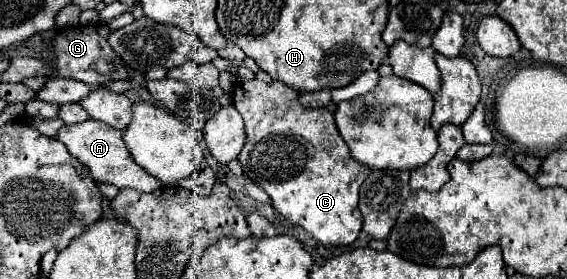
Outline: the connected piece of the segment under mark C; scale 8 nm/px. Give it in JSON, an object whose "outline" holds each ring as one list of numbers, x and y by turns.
{"outline":[[258,80,238,82,238,84,236,84,236,88,234,88,234,106,236,106,236,110,242,114,244,124,246,124,246,144,244,144,244,148,242,148,240,156,238,156,238,160,240,160,242,168,244,168,244,174,246,174,250,180,254,180,264,192,268,192,268,196,270,196,270,200,272,200,272,206,274,206,284,218,288,218,288,220,294,222,296,226,302,226,306,232,310,232,310,234,312,234,318,242,322,242,324,246,348,246,348,244,352,244,352,242,358,238,360,230,362,230,362,214,360,214,360,210,358,210,358,190,360,190,362,182,368,178,370,168,364,166,364,164,360,164,360,162,356,162,356,160,352,160,350,150,348,150,348,146,344,144,344,140,340,138,338,128,336,128,336,124,334,124,334,114,332,114,328,108,304,108,304,106,300,106,300,104,298,104,298,94,296,94,292,88,288,88,286,84,280,84,280,82,270,82,270,84,266,84,266,82,258,82]]}

